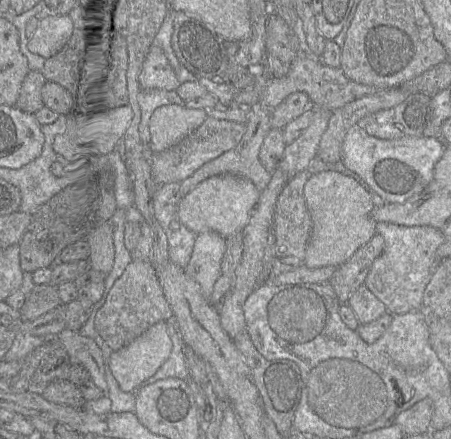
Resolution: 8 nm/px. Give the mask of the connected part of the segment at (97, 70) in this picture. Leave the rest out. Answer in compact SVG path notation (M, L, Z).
M74 28L67 44L57 54L46 59L41 72L46 81L54 81L71 88L77 94L81 108L91 111L105 111L127 105L129 70L129 47L117 32L108 28Z

